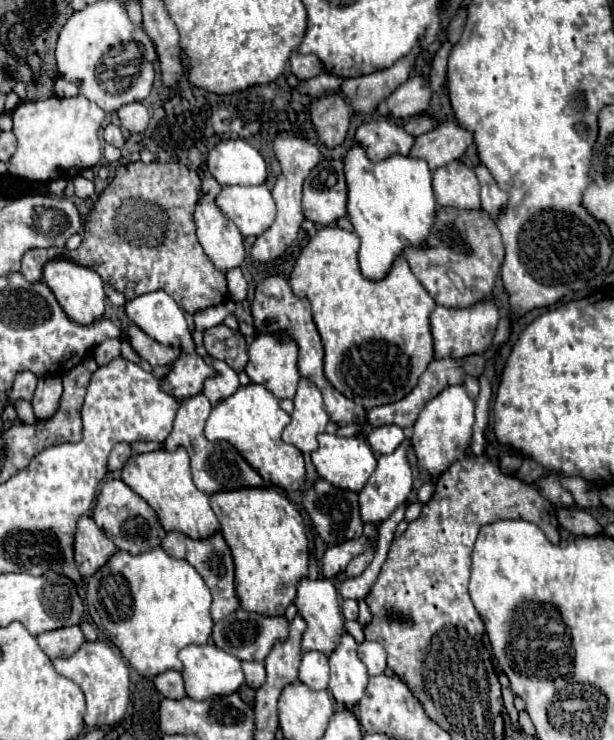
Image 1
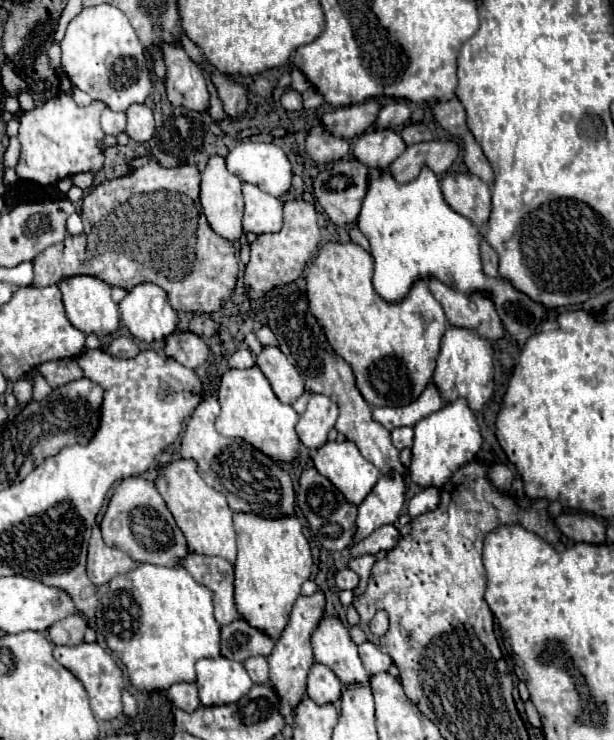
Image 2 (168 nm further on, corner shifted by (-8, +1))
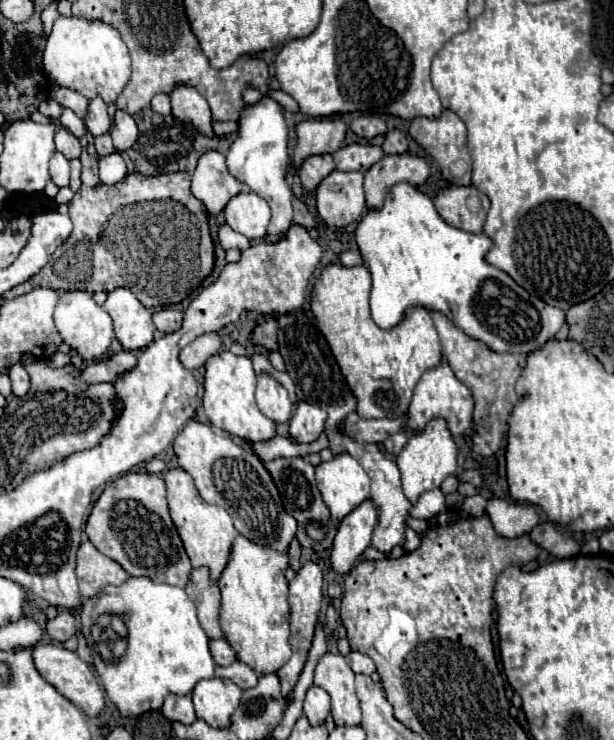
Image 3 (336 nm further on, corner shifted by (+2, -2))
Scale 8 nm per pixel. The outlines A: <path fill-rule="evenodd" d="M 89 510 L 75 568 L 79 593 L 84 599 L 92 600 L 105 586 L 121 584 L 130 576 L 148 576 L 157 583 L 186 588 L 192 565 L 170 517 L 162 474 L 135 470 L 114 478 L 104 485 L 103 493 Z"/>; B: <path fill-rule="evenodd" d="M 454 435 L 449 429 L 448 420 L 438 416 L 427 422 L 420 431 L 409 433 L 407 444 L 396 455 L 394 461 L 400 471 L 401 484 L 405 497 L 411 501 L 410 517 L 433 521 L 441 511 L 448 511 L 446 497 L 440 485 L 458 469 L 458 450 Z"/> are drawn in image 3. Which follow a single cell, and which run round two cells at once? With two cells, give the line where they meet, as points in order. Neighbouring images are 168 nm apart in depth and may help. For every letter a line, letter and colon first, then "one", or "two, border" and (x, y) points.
A: two, border (85, 538), (101, 552), (110, 556), (129, 576)
B: two, border (438, 488), (425, 490), (412, 504)

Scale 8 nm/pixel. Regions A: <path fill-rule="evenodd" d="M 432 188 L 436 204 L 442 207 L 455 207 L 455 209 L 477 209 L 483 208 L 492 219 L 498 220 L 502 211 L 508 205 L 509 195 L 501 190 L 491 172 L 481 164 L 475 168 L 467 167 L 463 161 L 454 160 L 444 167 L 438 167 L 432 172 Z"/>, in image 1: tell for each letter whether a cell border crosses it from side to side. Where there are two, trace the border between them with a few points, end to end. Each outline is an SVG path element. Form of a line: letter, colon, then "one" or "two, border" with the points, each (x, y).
A: two, border (474, 168), (473, 170), (479, 184), (480, 207)

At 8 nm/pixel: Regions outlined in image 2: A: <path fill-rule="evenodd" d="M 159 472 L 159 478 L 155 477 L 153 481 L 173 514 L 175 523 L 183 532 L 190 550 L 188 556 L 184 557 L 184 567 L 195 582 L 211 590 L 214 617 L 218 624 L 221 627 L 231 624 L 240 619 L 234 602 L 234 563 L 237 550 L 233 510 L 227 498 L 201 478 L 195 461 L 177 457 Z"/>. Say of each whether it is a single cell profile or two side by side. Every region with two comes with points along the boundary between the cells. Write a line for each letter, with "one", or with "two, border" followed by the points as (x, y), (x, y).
A: two, border (190, 552), (195, 551), (206, 555), (218, 555), (233, 565)

